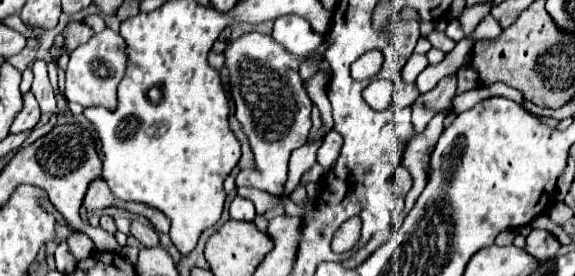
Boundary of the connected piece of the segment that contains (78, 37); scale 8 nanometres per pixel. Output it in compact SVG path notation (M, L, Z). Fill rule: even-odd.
M70 21L64 29L64 35L66 35L66 49L72 51L74 47L86 43L94 35L94 31L88 25L80 25L78 21Z

